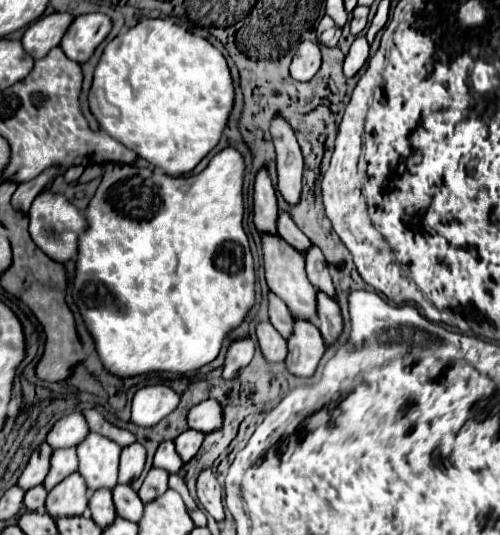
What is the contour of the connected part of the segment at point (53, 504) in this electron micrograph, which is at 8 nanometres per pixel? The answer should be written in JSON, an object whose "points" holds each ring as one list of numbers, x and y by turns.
{"points":[[79,473,63,479,55,485,45,499,45,511,53,517,73,517,83,515,87,509,87,485]]}

